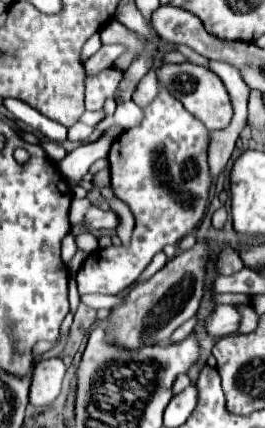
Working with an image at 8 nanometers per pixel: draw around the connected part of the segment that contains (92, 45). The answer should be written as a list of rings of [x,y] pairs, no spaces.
[[[95,33],[95,35],[85,43],[85,47],[81,49],[81,59],[83,59],[83,61],[89,59],[91,55],[95,55],[95,53],[99,51],[99,47],[101,47],[101,39],[99,39],[99,33]]]

